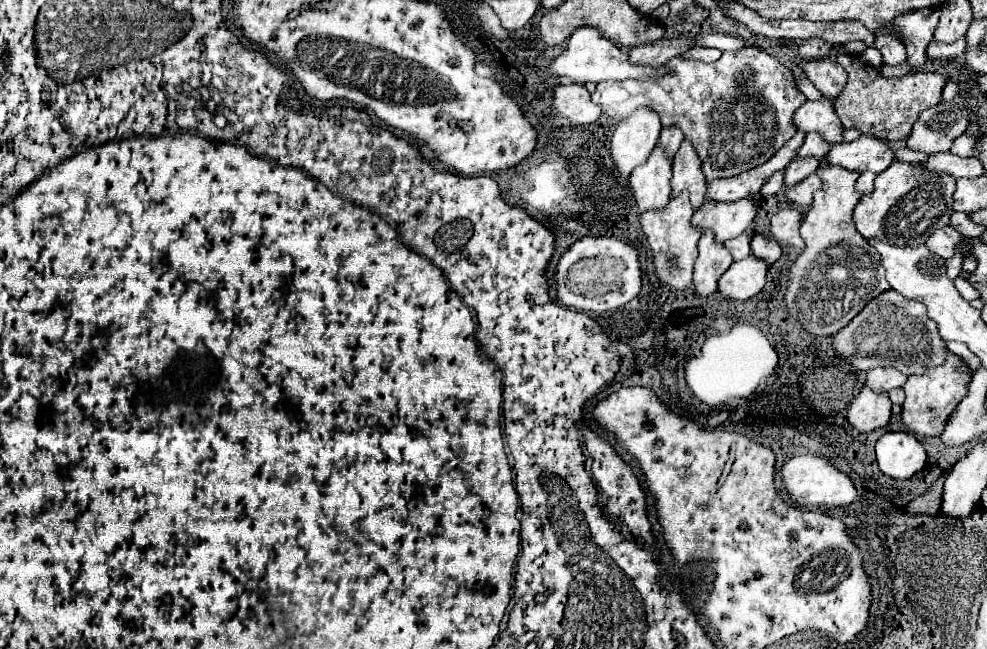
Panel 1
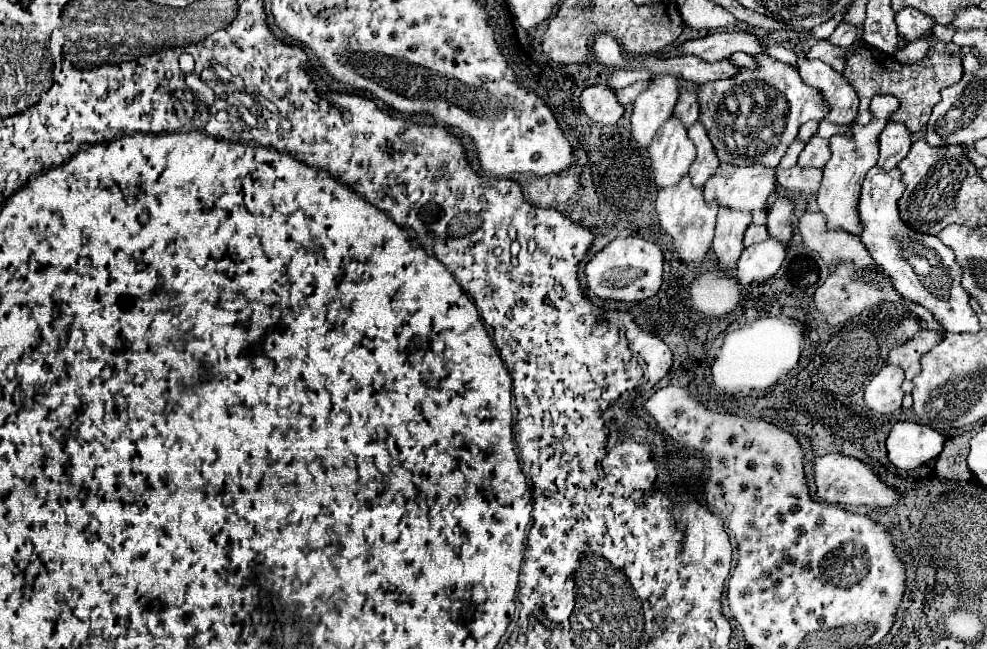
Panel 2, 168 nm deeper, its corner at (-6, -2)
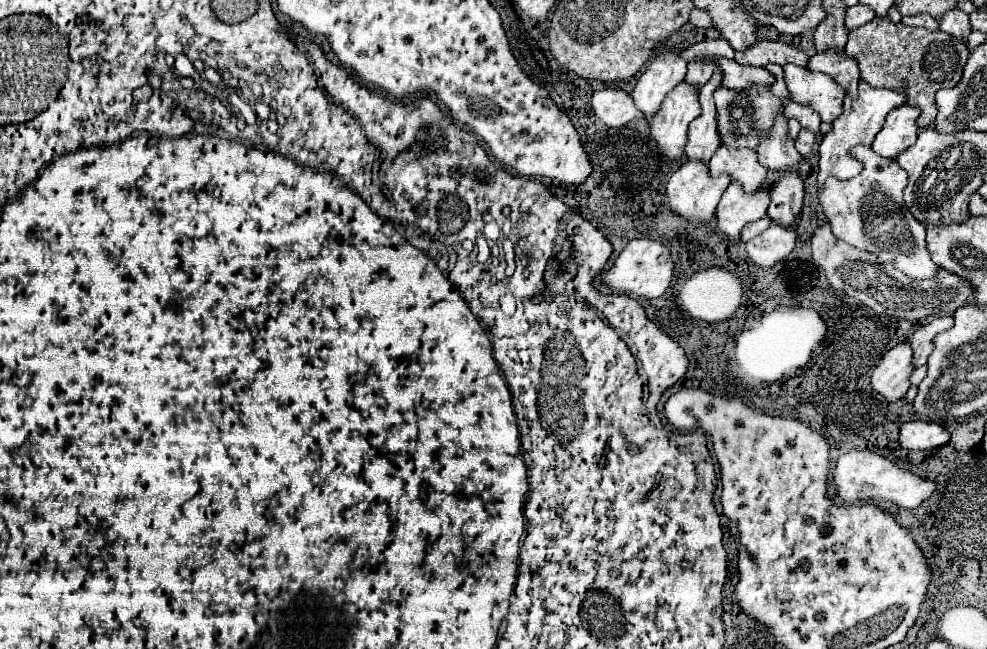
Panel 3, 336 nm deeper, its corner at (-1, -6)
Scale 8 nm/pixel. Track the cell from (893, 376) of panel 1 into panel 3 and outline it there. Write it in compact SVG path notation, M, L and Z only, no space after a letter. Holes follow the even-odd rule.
M940 317L940 319L934 319L926 325L922 325L910 339L912 343L912 351L914 351L914 365L920 367L928 361L928 355L930 351L934 349L934 337L946 329L952 327L952 317Z

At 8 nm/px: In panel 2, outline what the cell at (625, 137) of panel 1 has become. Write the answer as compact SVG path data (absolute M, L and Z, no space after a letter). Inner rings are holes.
M655 77L651 87L643 91L633 103L631 115L631 137L633 141L647 149L659 127L673 115L673 107L679 97L679 79L677 77Z

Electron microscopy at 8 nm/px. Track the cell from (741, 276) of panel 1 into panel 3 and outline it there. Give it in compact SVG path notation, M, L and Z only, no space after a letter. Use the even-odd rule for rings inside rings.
M772 223L762 235L750 239L746 243L746 251L750 259L760 267L772 267L774 263L786 259L792 249L796 247L796 227L782 227L778 223Z

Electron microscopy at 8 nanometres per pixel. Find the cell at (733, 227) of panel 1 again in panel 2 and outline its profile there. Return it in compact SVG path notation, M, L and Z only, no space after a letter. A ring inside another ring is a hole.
M719 165L717 173L705 183L703 195L707 203L717 203L719 207L727 207L731 211L745 211L755 215L757 211L765 209L767 197L775 189L775 169L765 169L761 165L751 167L735 167L735 165Z

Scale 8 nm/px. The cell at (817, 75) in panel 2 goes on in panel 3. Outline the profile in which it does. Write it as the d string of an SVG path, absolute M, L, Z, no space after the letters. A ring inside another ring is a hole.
M844 51L816 53L814 57L810 57L808 69L810 71L822 71L822 73L830 75L850 95L854 95L854 91L858 89L858 81L860 81L858 61L854 57L848 57Z

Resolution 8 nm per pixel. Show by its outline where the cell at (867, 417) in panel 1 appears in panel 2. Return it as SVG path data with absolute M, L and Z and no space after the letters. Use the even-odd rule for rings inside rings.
M885 365L865 387L863 393L865 407L879 415L889 415L897 411L903 401L901 383L903 383L903 371L899 367Z

